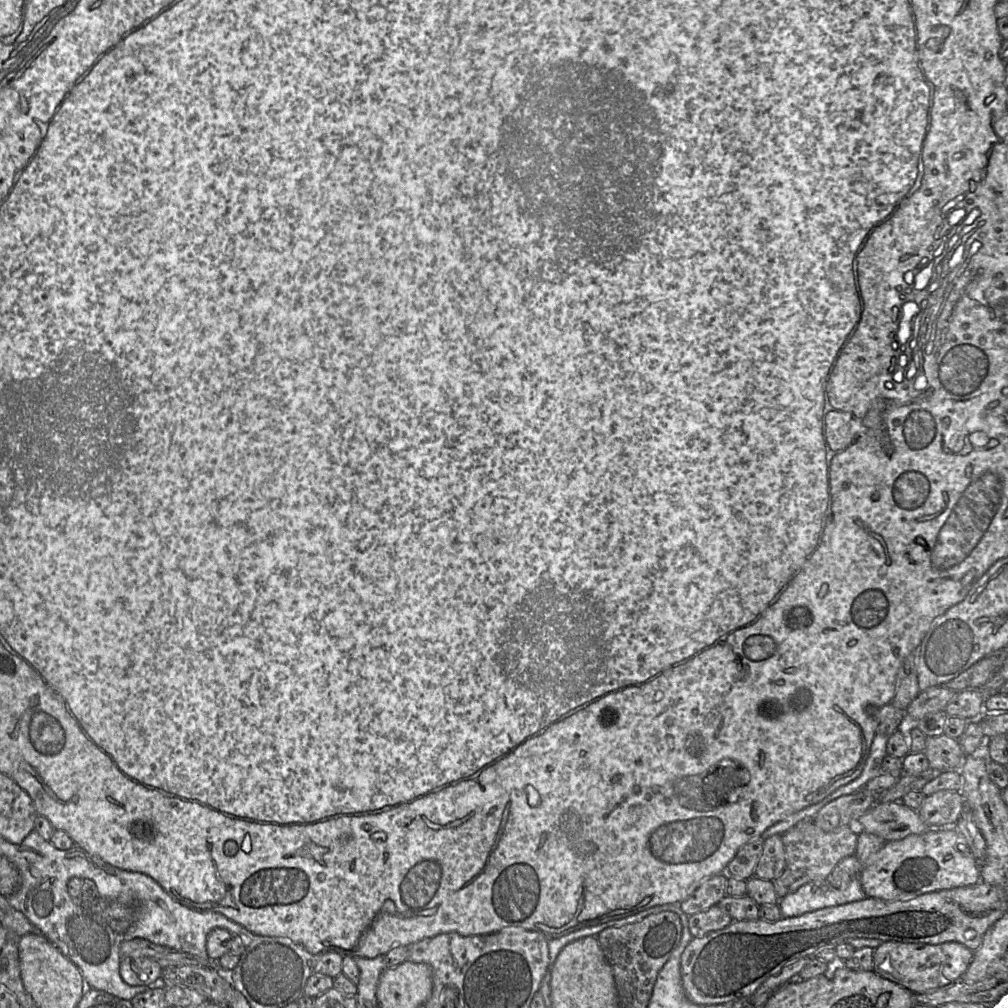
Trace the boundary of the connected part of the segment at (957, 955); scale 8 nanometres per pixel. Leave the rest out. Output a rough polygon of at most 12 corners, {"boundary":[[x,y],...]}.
{"boundary":[[883,942],[877,975],[927,995],[956,983],[974,953],[958,942]]}

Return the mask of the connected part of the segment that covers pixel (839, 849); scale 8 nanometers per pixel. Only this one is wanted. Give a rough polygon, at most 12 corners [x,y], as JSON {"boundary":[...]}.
{"boundary":[[805,818],[781,835],[786,867],[827,880],[858,831]]}

